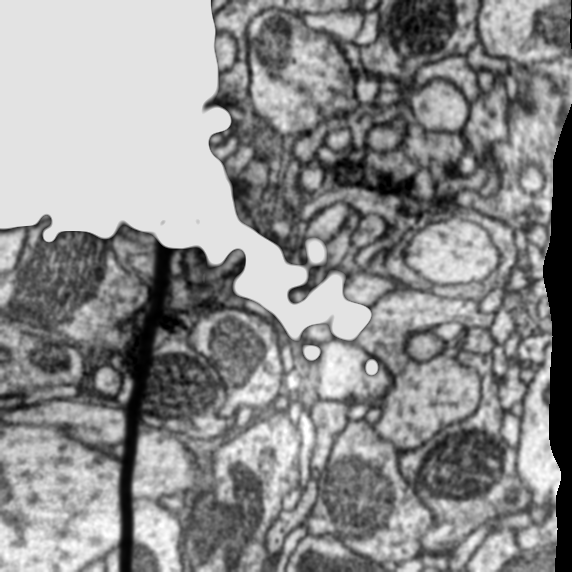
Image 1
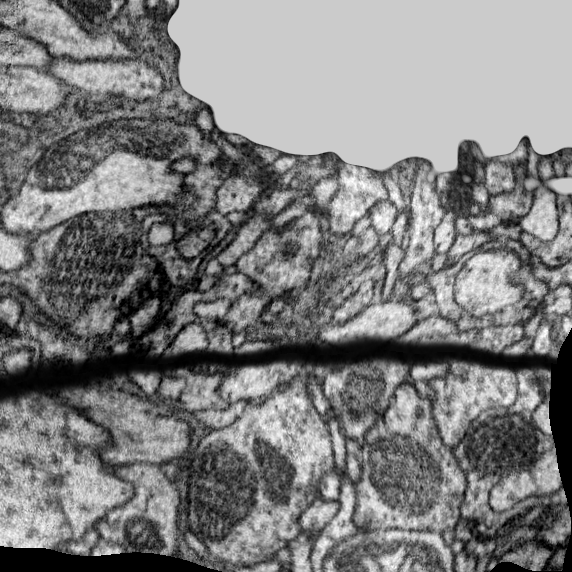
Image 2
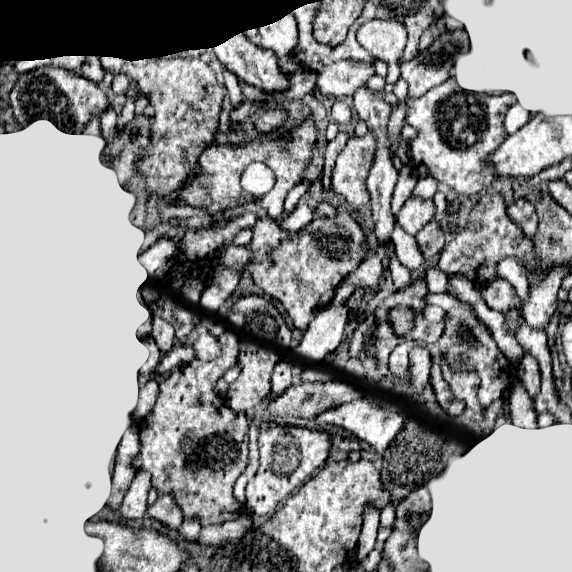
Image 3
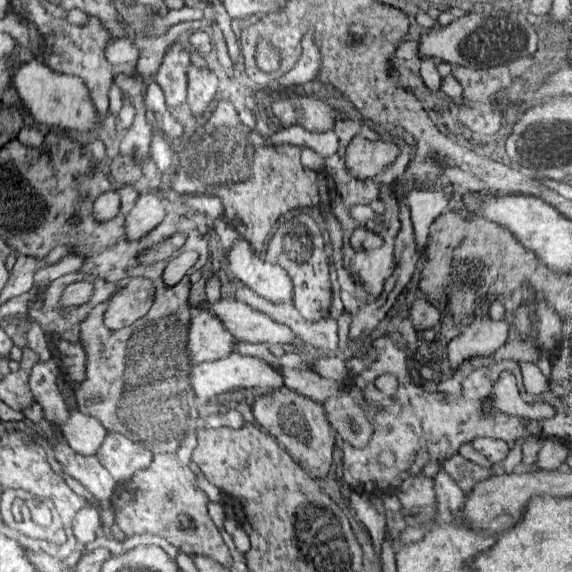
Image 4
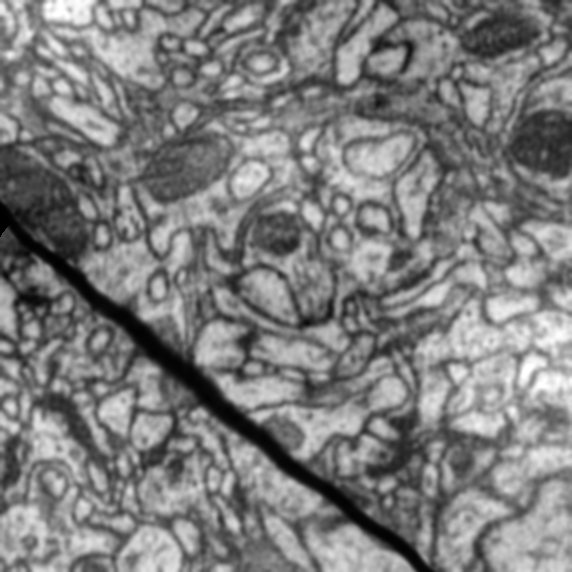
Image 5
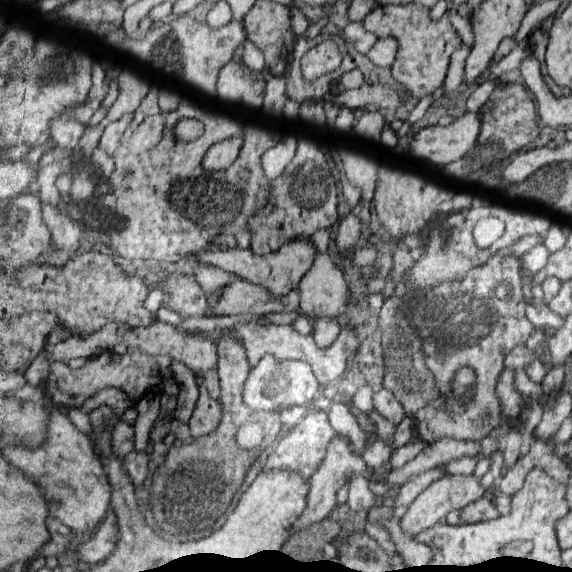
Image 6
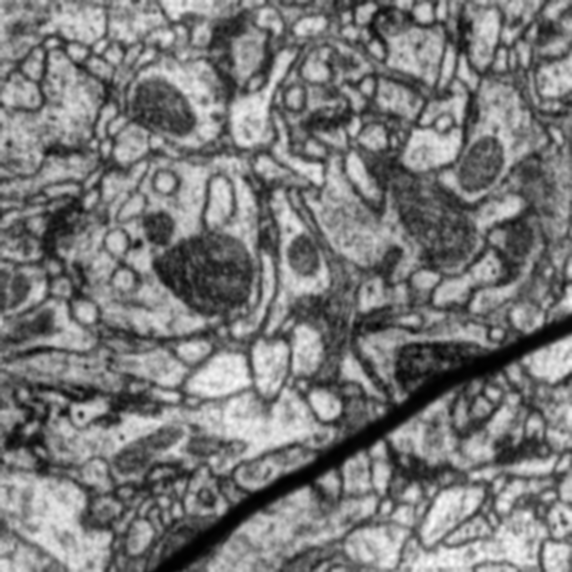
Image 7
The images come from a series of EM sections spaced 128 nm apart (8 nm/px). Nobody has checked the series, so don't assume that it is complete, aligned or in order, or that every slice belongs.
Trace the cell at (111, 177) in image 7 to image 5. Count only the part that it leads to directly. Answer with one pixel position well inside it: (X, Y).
(492, 239)

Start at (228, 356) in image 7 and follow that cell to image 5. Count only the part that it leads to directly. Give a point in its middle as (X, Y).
(275, 352)

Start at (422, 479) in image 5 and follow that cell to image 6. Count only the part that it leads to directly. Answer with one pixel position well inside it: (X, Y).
(124, 434)

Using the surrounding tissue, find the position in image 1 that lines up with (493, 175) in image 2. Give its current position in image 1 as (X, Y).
(424, 134)

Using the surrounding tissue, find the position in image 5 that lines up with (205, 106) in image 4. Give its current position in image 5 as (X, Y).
(186, 125)

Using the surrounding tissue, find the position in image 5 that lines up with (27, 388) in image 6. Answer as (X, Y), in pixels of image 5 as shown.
(544, 433)

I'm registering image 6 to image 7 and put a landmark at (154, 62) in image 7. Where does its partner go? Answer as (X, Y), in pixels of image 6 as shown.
(169, 34)

